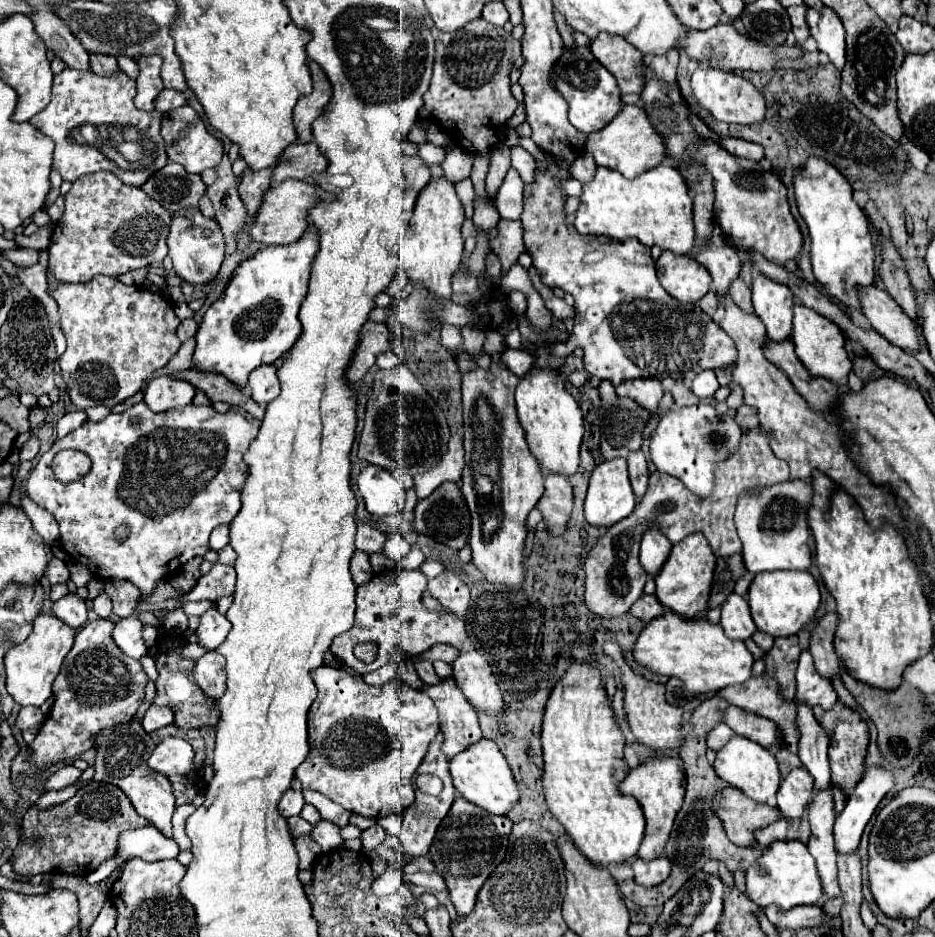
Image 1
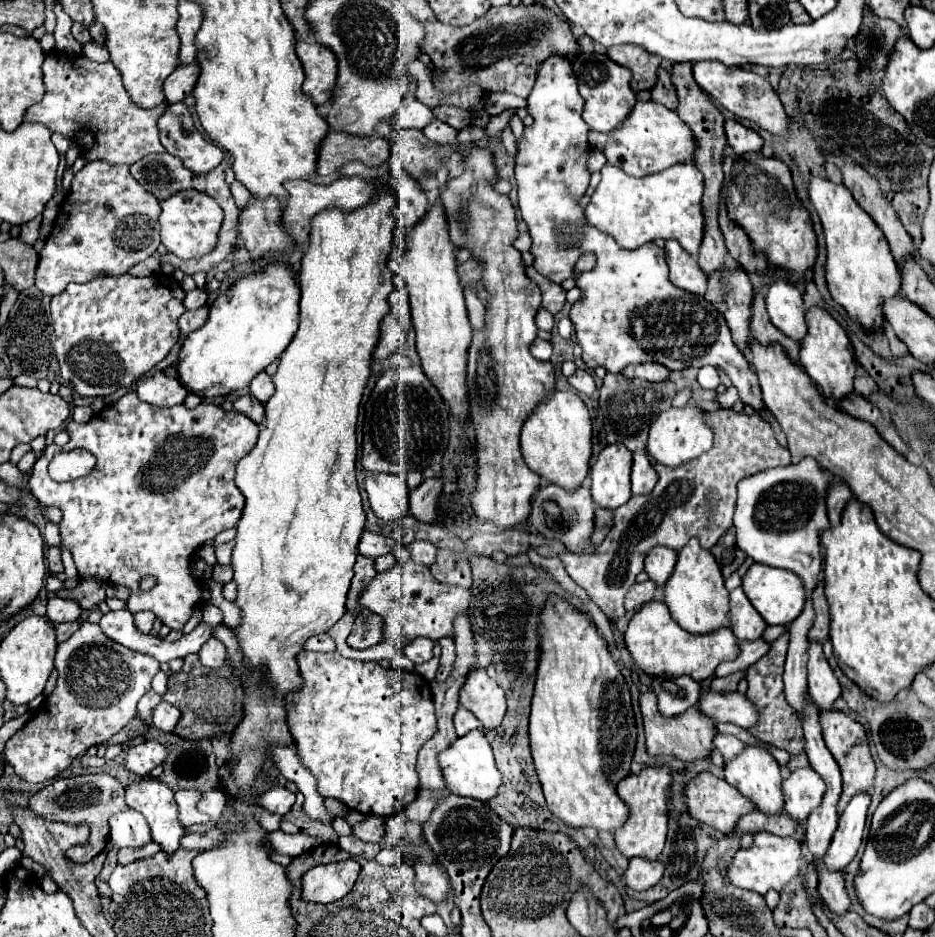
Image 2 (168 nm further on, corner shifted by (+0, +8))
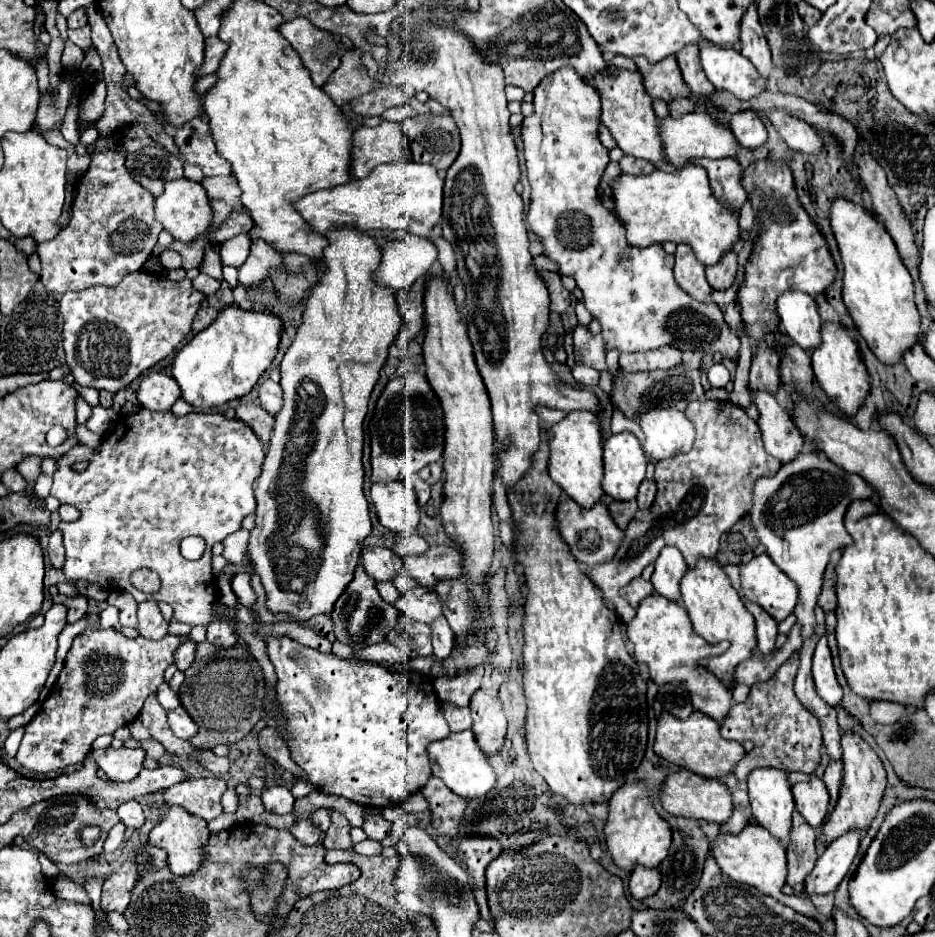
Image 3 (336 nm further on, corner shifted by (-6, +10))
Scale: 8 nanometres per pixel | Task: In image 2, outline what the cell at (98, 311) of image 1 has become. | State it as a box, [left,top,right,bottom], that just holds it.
[50,274,186,396]

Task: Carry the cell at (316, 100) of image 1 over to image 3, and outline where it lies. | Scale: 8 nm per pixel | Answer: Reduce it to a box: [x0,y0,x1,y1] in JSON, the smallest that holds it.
[278,18,346,86]

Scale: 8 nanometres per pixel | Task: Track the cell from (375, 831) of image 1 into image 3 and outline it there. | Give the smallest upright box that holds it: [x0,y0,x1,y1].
[362,814,392,840]

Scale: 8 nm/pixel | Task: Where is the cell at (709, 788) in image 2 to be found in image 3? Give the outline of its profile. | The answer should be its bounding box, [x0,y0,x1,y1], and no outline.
[660,770,732,822]

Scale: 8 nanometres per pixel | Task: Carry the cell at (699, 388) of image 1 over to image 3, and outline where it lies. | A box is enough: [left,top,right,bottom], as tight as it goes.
[708,362,730,388]

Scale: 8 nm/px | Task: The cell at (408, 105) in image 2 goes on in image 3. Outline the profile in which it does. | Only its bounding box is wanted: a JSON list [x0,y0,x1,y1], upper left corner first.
[380,104,414,122]

